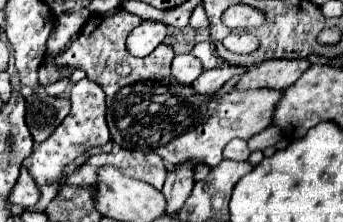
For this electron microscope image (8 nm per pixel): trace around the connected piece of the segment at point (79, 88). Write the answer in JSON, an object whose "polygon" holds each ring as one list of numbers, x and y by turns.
{"polygon":[[88,78,76,82,70,94,70,102,72,102,72,110,64,118,64,122,54,130,54,134,48,140,38,144,34,152,30,154,30,158,26,160,30,166,28,170,32,178,58,178,64,166,70,164,76,156,80,156,82,152,88,152,92,146,104,146,110,140,110,132,106,126,104,92,96,82]]}

